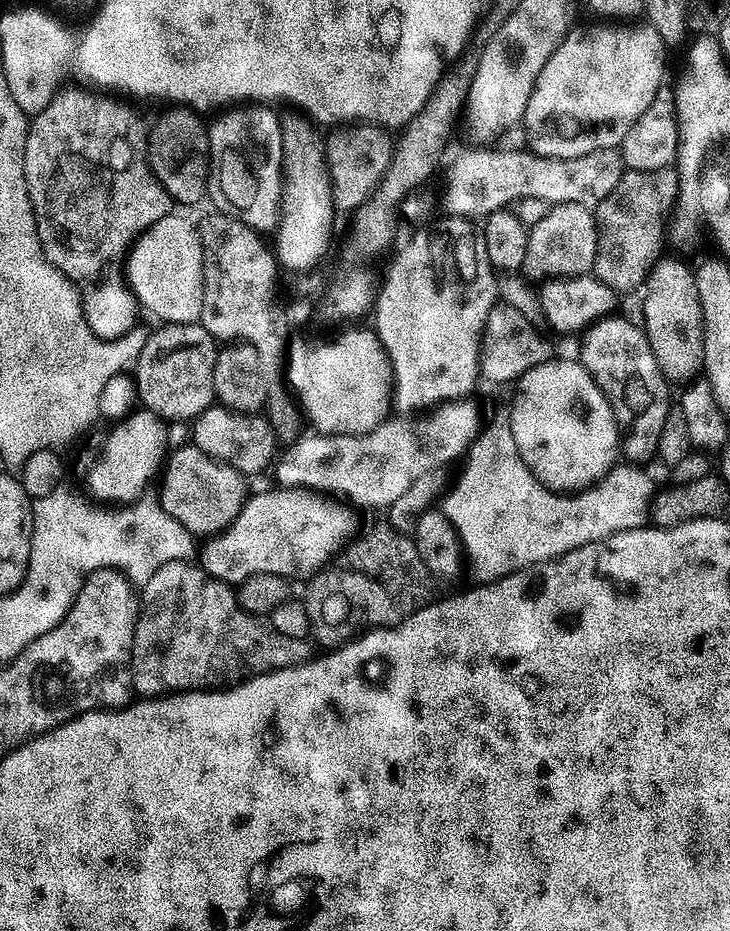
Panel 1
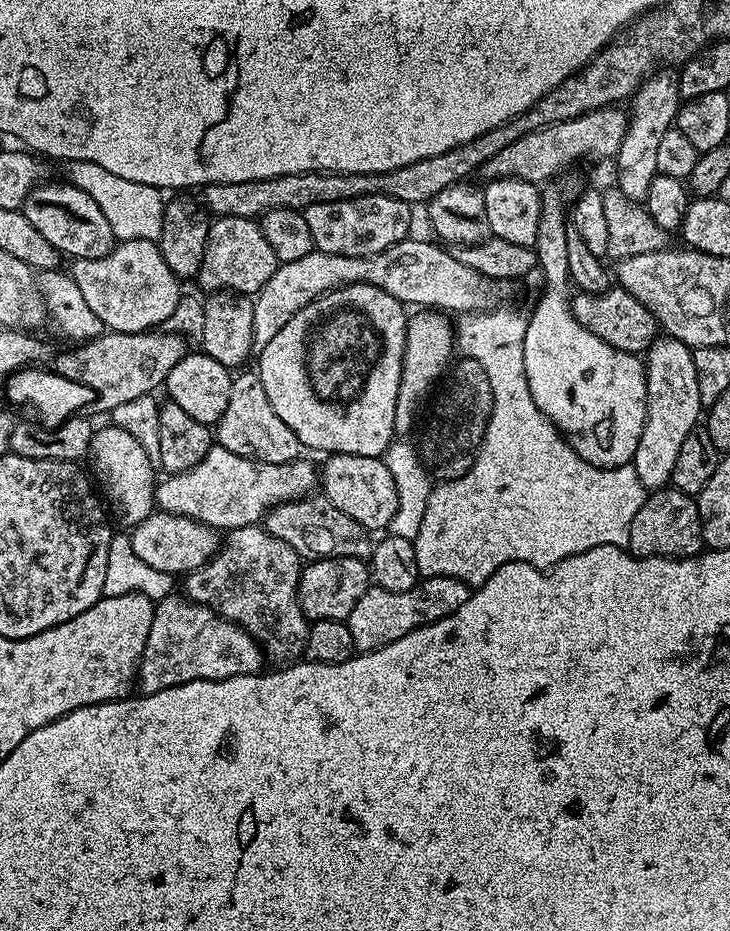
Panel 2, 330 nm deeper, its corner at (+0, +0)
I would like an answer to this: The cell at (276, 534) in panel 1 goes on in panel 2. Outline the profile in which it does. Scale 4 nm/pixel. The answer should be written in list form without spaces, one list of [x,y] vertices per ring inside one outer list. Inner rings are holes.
[[[153,510],[141,524],[133,527],[130,535],[134,554],[138,554],[146,566],[154,566],[154,570],[173,574],[187,574],[201,568],[219,552],[222,543],[221,533],[208,524],[159,510]]]

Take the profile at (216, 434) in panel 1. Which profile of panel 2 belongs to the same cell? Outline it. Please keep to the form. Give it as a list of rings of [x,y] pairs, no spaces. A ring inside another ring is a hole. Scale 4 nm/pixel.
[[[240,370],[233,375],[230,402],[226,402],[222,418],[214,425],[215,443],[230,450],[230,454],[267,464],[285,464],[301,459],[302,445],[298,434],[294,434],[294,430],[290,430],[290,426],[278,418],[274,406],[270,406],[270,398],[266,395],[266,386],[262,386],[259,371],[244,371],[248,370]]]

